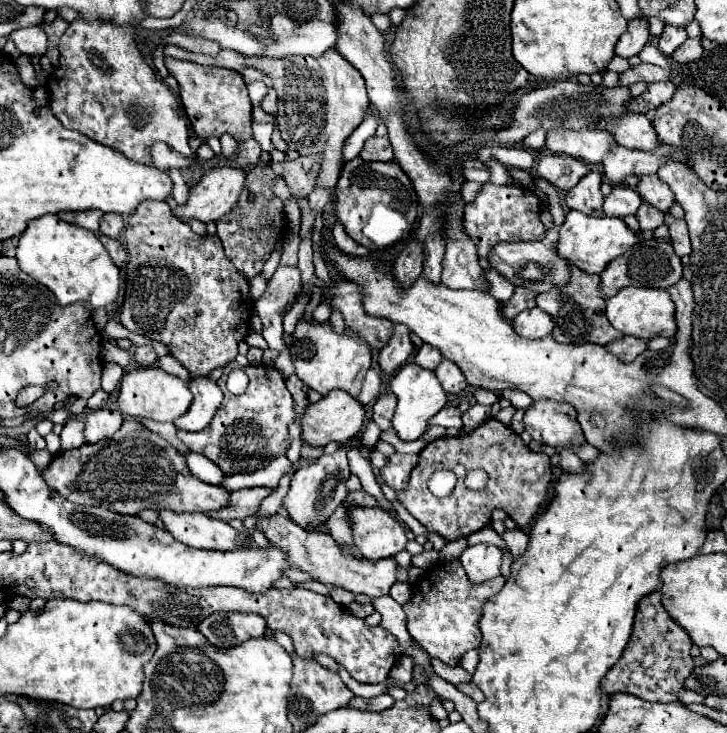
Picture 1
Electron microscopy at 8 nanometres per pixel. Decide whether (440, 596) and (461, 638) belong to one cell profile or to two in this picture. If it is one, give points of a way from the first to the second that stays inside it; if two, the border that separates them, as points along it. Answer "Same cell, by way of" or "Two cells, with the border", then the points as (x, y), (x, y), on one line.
Same cell, by way of (446, 607), (463, 629)

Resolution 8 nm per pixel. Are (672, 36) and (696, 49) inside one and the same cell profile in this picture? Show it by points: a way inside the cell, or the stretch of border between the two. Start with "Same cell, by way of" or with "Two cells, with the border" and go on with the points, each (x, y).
Two cells, with the border (671, 57), (672, 54), (688, 39), (688, 37)

